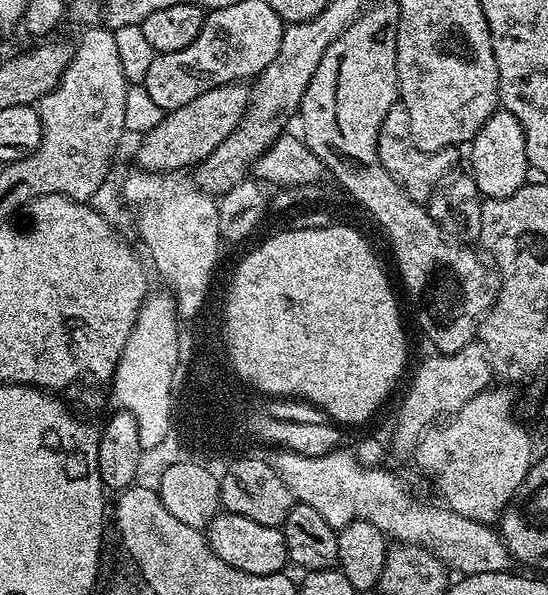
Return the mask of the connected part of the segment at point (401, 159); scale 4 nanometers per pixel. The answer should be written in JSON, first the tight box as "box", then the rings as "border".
{"box":[378,104,459,204],"border":[[[395,104],[387,112],[378,133],[378,155],[382,166],[389,172],[392,180],[402,186],[406,195],[419,204],[429,203],[430,197],[434,195],[443,179],[457,167],[454,165],[458,162],[458,153],[459,151],[454,148],[436,152],[423,152],[420,148],[416,148],[414,141],[410,139],[408,112],[401,104]]]}

